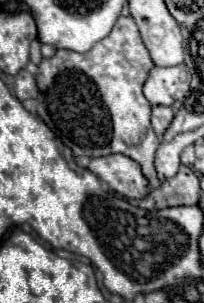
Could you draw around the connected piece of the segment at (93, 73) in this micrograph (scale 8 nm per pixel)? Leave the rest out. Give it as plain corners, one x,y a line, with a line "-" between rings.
120,16
114,30
96,46
84,54
72,50
56,50
52,58
40,62
36,72
36,82
40,96
36,98
38,116
46,122
46,126
72,150
74,156
108,156
108,154
124,154
136,160
142,168
142,174
148,180
150,188
158,188
162,182
154,170
154,152
160,144
158,136
150,124
150,102
142,94
142,86
154,68
154,62
140,38
138,26
130,16

